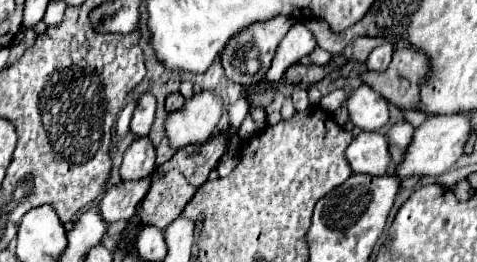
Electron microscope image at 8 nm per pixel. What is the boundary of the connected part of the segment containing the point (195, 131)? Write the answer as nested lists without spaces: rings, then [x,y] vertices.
[[[201,90],[185,100],[183,108],[171,112],[165,122],[165,134],[175,148],[199,144],[211,138],[223,114],[223,98],[215,90]]]

